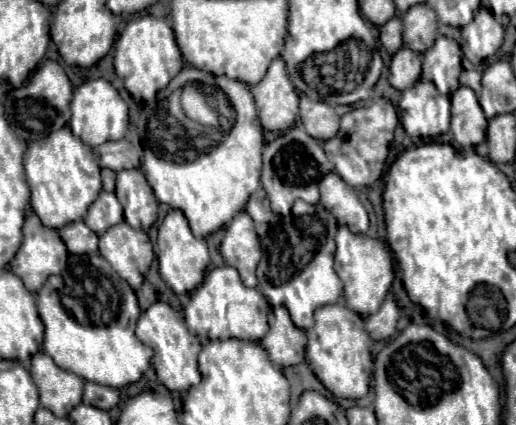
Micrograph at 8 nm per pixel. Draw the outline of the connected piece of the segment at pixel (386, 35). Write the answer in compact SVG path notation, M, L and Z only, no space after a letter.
M398 16L380 26L380 42L388 54L394 54L402 48L402 20Z

